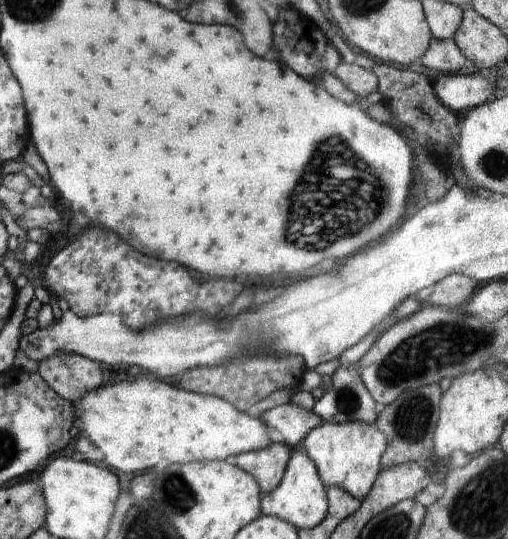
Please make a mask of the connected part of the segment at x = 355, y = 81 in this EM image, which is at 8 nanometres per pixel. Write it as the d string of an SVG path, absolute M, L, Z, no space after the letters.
M340 62L334 74L338 80L356 97L366 99L371 93L378 91L379 82L372 71L366 70L357 64Z

